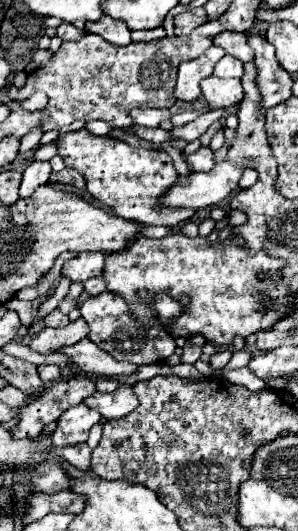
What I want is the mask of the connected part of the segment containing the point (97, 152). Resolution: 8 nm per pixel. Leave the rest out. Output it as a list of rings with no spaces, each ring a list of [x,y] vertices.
[[[84,128],[60,136],[56,144],[66,166],[82,172],[88,192],[116,216],[144,224],[176,226],[180,222],[188,222],[196,214],[192,208],[164,208],[160,204],[160,196],[164,196],[164,192],[168,192],[168,188],[178,180],[170,154],[164,150],[144,150],[108,136],[92,136]]]

